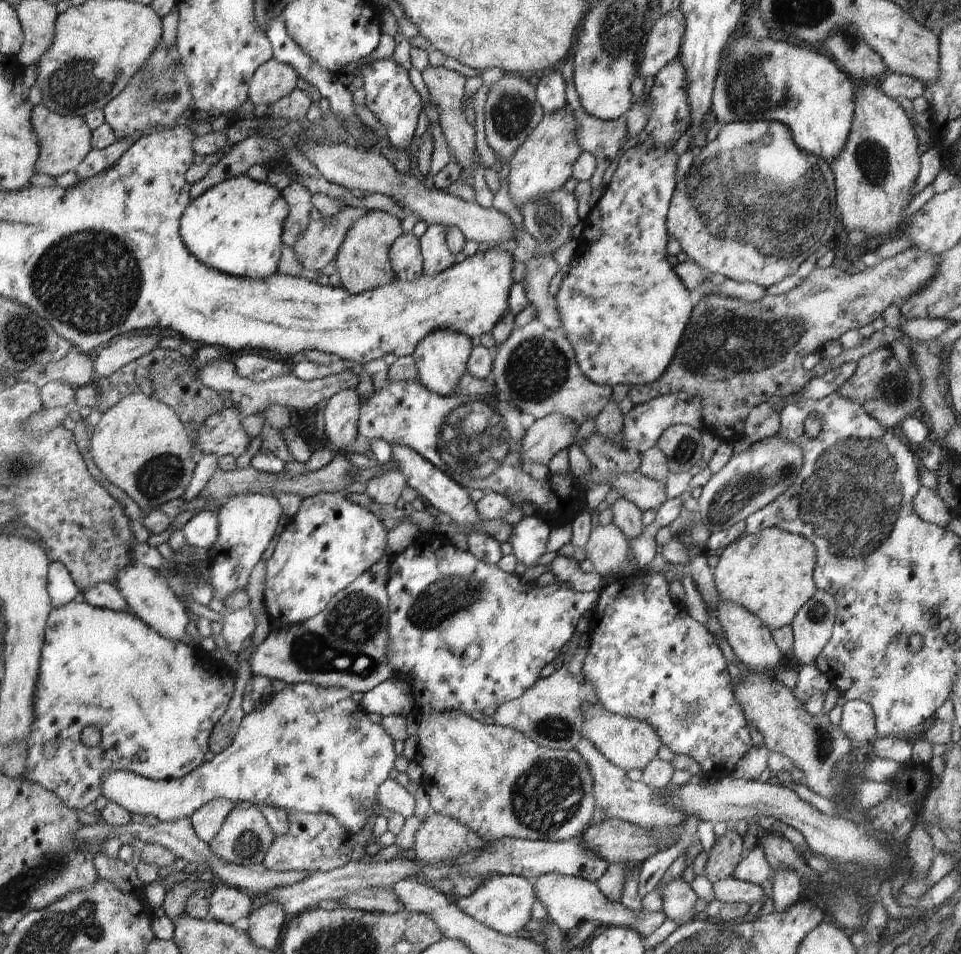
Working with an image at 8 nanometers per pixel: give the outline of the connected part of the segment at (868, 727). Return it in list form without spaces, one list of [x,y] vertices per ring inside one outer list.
[[[850,699],[842,706],[841,731],[857,745],[878,738],[875,714],[867,702]]]

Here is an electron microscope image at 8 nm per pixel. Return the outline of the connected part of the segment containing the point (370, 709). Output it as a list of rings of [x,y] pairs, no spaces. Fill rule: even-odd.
[[[394,676],[365,692],[359,706],[365,713],[376,713],[381,717],[396,714],[407,718],[415,708],[412,687]]]

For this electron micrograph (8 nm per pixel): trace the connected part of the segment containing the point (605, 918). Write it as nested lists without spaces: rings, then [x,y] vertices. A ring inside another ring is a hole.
[[[548,873],[533,881],[535,895],[547,908],[549,918],[558,924],[560,929],[574,928],[586,920],[598,920],[604,927],[625,926],[632,927],[642,937],[647,937],[658,928],[667,918],[665,914],[655,913],[648,909],[632,912],[620,901],[611,901],[602,894],[596,883],[589,880],[563,875],[560,873]]]

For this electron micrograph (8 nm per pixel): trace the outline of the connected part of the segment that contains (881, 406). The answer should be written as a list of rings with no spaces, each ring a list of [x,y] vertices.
[[[880,346],[857,361],[856,372],[839,388],[840,396],[857,402],[868,416],[875,418],[883,427],[895,431],[897,424],[919,409],[921,382],[916,366],[905,370],[896,360],[890,348]]]

